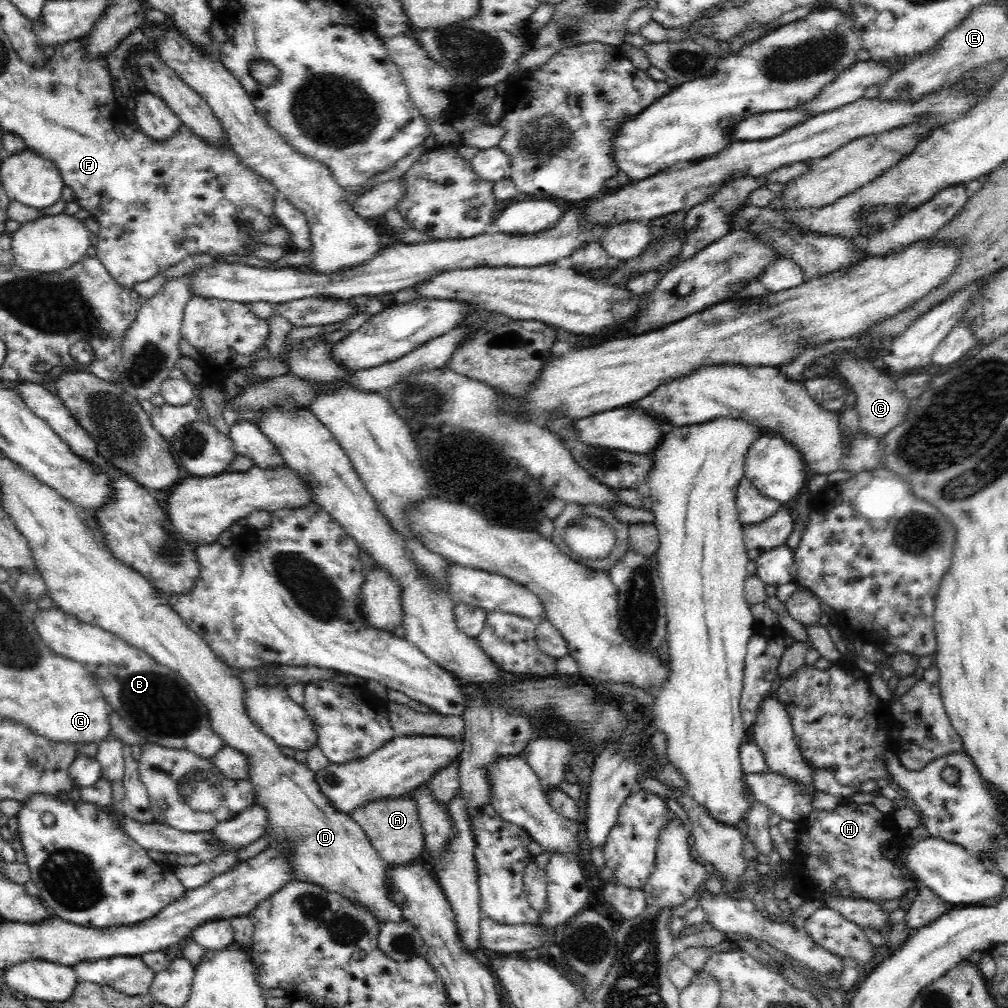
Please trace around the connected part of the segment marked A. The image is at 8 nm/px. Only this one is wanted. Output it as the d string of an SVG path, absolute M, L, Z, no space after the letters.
M403 795L397 799L380 799L369 802L363 807L353 810L350 818L364 830L371 846L380 858L390 867L407 865L424 857L424 837L418 823L416 801Z

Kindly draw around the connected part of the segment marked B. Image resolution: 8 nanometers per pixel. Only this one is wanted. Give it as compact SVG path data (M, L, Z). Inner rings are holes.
M61 609L44 610L33 619L33 623L42 637L42 641L54 652L78 661L98 684L98 689L110 707L114 710L143 742L174 749L186 749L200 758L210 759L225 745L210 724L210 711L200 701L192 687L177 672L160 665L148 653L128 645L114 634L82 622L72 614Z

